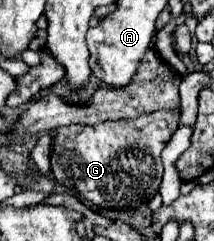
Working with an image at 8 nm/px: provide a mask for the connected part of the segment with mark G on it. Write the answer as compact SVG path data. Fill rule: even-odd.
M161 110L155 114L143 114L131 120L117 120L117 122L101 122L99 126L81 126L69 124L57 128L55 148L51 154L51 172L59 186L73 190L77 196L93 202L97 208L109 212L133 212L139 208L147 208L147 202L157 194L161 176L163 176L163 162L161 150L173 136L179 126L181 112L179 110Z

